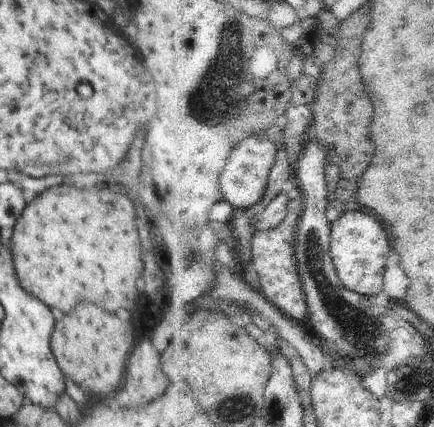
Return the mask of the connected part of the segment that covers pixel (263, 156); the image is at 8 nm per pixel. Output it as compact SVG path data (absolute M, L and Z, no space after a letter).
M266 132L254 134L247 138L234 150L222 175L225 200L234 208L242 208L247 212L258 206L266 193L271 181L271 174L278 159L278 141L270 139Z

